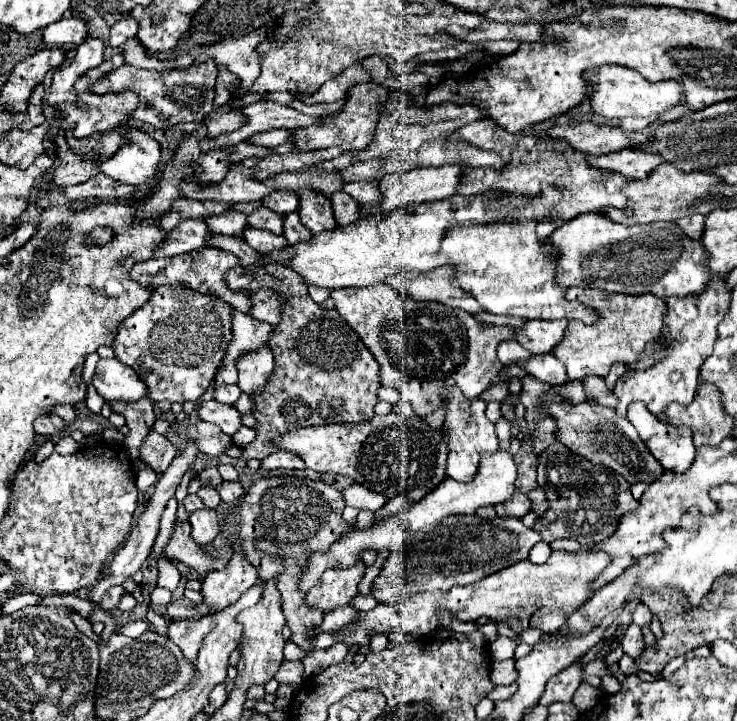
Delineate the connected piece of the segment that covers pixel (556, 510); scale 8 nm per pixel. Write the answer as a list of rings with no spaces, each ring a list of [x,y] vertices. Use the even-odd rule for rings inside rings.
[[[560,442],[550,444],[538,458],[538,484],[546,490],[550,510],[540,516],[534,528],[540,532],[544,542],[554,542],[558,538],[574,538],[584,550],[594,548],[604,542],[612,532],[616,532],[620,518],[636,510],[640,504],[630,494],[630,484],[616,472],[608,468],[596,468],[582,456],[572,454]]]

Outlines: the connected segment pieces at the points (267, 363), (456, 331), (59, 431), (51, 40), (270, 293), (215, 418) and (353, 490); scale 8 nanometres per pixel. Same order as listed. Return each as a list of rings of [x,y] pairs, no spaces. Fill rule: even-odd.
[[[262,348],[250,354],[244,354],[238,362],[238,388],[244,394],[258,394],[264,390],[264,384],[268,382],[268,376],[272,372],[274,358],[270,348]]]
[[[388,284],[338,288],[330,296],[336,302],[336,310],[352,324],[378,360],[382,386],[400,390],[420,416],[444,408],[444,402],[448,402],[444,388],[458,386],[466,398],[478,398],[504,368],[496,358],[496,346],[500,340],[514,340],[512,328],[482,324],[472,314],[444,304],[404,300]]]
[[[56,414],[40,416],[40,418],[36,418],[36,422],[34,422],[36,434],[46,436],[46,438],[62,436],[62,434],[64,434],[64,428],[66,428],[66,422],[64,422],[60,416],[56,416]]]
[[[80,16],[62,18],[44,28],[44,42],[46,46],[60,46],[60,44],[82,44],[84,36],[88,36],[88,22]]]
[[[262,288],[254,294],[254,306],[250,310],[250,316],[268,322],[268,324],[280,324],[282,322],[282,294],[272,288]]]
[[[216,400],[202,402],[198,406],[198,416],[204,422],[212,422],[212,424],[220,426],[222,432],[228,436],[234,436],[242,428],[242,414],[234,406],[220,404]]]
[[[356,482],[350,484],[350,486],[346,486],[344,490],[340,490],[340,494],[344,496],[344,502],[348,506],[354,506],[358,510],[372,510],[372,512],[376,512],[386,502],[386,498],[382,494],[376,494],[376,492],[364,488],[364,486],[356,484]]]

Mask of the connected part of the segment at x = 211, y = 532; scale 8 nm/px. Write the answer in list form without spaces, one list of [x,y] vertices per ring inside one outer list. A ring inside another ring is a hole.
[[[196,510],[190,514],[190,526],[192,526],[192,538],[200,544],[206,546],[210,544],[216,534],[220,532],[220,522],[218,522],[218,514],[214,510]]]

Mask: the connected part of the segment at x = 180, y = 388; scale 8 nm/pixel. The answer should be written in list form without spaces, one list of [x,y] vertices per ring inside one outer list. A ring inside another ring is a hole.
[[[158,286],[152,298],[124,318],[114,340],[116,358],[136,370],[146,382],[154,402],[198,402],[210,388],[216,368],[224,358],[228,342],[232,340],[232,304],[204,296],[202,292],[188,292],[188,288]]]

